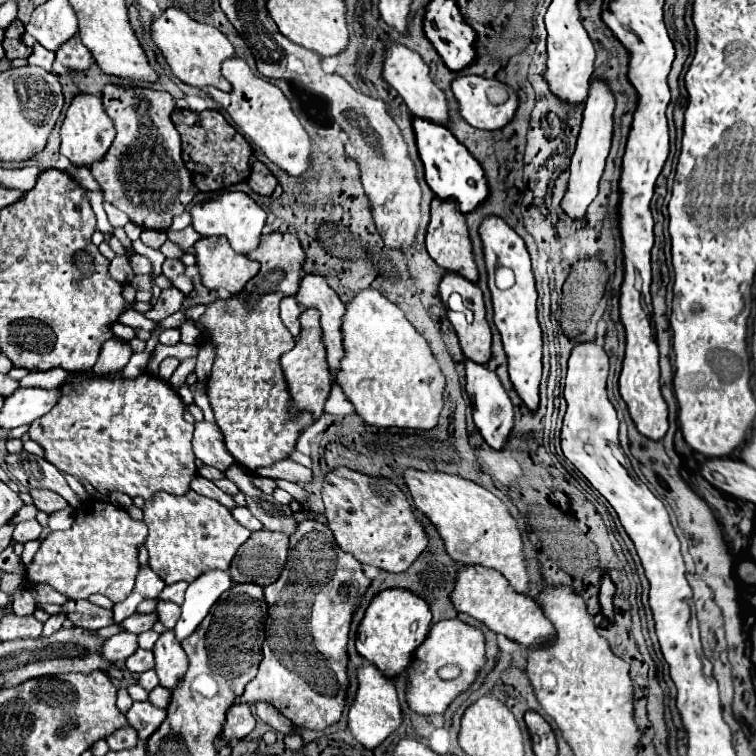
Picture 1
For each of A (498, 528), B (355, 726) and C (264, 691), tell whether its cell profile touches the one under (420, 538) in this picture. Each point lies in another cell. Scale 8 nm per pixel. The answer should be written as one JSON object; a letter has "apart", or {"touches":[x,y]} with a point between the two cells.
{"A":{"touches":[410,501]},"B":"apart","C":{"touches":[340,547]}}

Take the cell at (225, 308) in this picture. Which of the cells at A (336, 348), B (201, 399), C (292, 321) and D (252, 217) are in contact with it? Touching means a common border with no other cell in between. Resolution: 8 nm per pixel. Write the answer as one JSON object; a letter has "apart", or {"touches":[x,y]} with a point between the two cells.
{"A":{"touches":[299,284]},"B":{"touches":[210,406]},"C":{"touches":[282,321]},"D":{"touches":[257,245]}}

